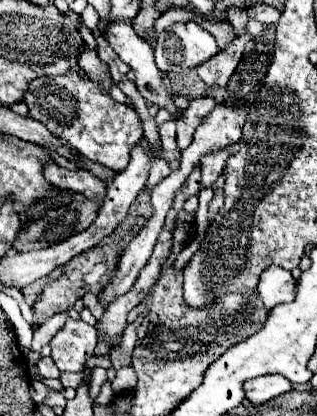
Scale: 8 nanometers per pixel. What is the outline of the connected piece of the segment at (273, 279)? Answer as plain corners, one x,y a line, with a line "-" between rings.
269,266
261,274
261,280
259,280
259,286
257,286
265,308
271,310
277,304
291,302
293,296
295,296
295,284
297,284
297,280
293,278
293,274
289,270

